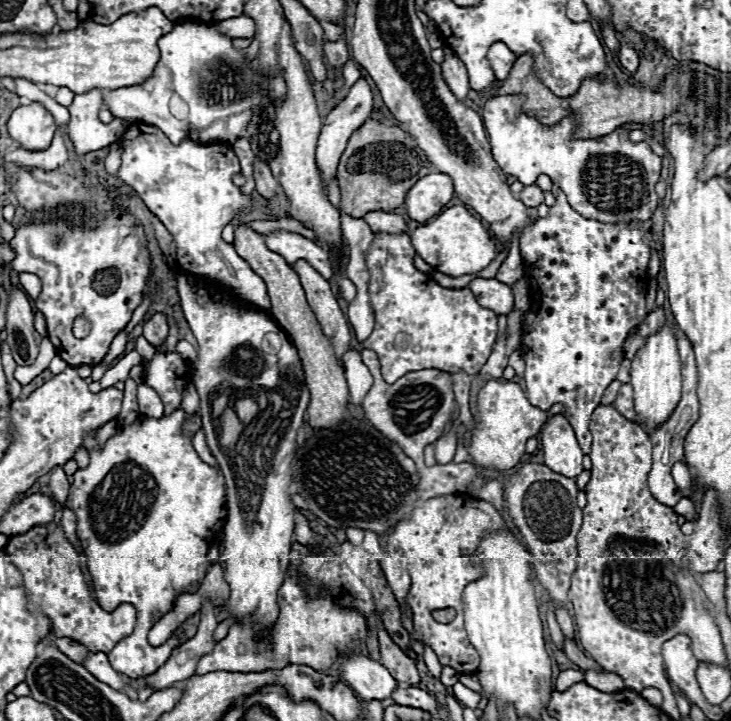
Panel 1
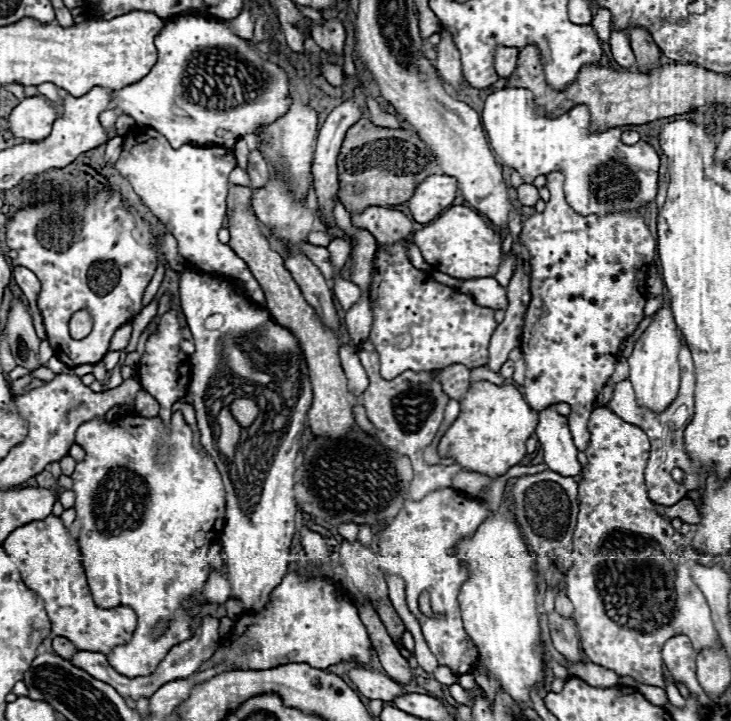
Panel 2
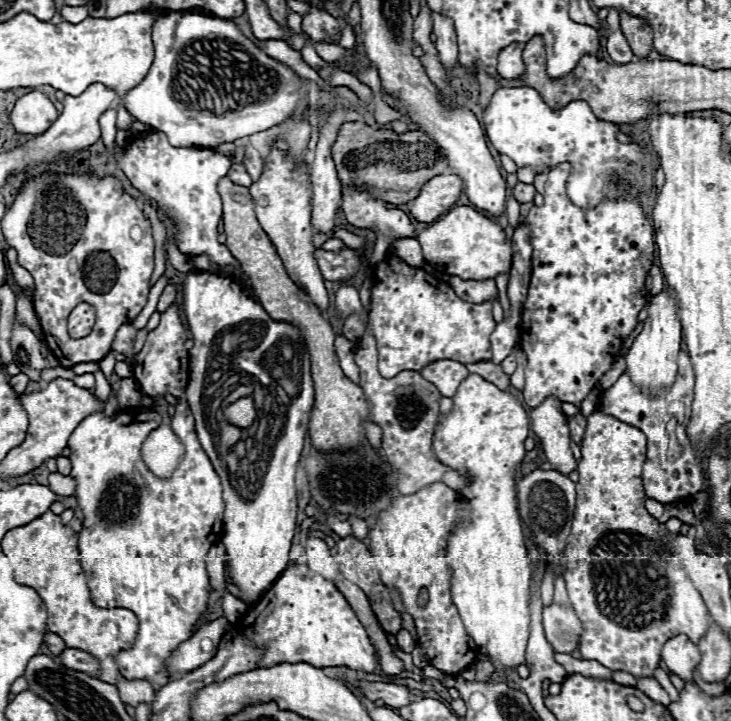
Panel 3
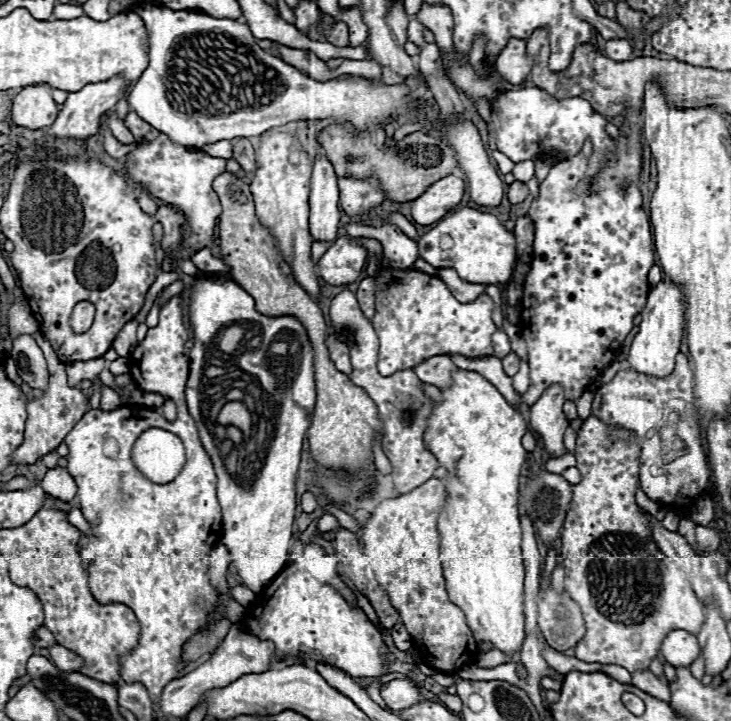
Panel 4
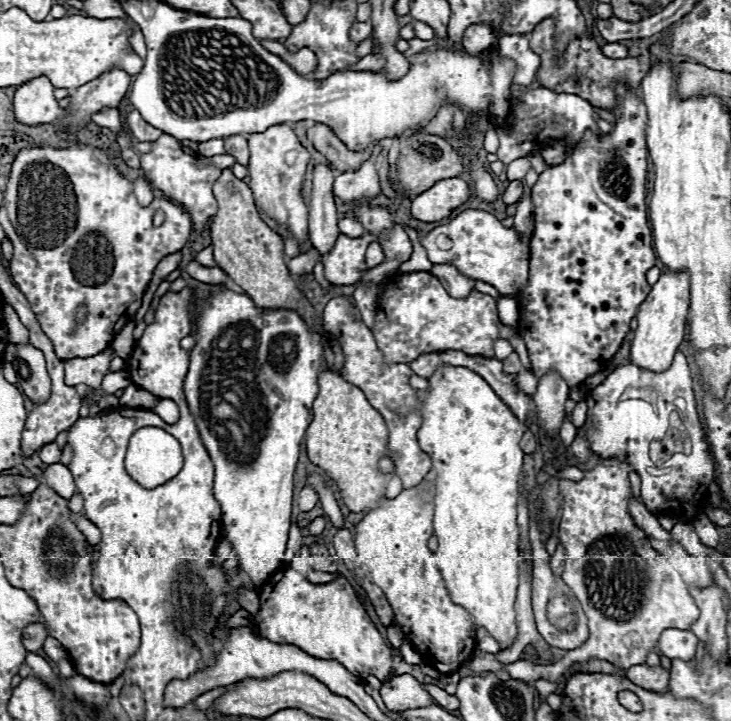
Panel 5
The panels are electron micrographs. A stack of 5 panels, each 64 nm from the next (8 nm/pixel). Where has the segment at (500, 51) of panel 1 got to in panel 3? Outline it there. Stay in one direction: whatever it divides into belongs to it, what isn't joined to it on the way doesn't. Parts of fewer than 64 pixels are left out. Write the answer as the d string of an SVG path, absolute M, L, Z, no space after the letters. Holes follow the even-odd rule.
M510 44L506 46L500 56L498 56L498 74L506 80L518 80L524 70L526 70L526 64L522 62L522 50L524 50L524 44Z

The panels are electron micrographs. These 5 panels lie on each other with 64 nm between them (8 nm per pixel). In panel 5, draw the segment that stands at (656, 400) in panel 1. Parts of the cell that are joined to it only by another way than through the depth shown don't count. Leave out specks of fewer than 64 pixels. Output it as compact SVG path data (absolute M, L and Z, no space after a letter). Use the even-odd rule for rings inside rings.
M664 268L660 272L658 282L652 286L648 298L638 306L636 320L636 338L632 342L630 358L640 368L662 372L672 364L672 358L682 344L684 332L686 332L686 316L688 316L688 304L690 304L690 288L686 272L672 272Z

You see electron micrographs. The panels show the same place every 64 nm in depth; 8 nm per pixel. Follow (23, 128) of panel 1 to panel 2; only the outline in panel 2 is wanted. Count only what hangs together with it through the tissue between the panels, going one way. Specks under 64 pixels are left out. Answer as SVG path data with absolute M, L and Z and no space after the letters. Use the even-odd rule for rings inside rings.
M30 96L12 110L8 122L14 136L36 142L50 134L56 118L58 114L54 106L44 96Z

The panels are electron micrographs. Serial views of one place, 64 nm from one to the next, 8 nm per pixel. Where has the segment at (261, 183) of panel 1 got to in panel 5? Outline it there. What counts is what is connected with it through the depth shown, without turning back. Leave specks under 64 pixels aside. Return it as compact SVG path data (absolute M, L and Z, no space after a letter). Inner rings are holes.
M238 134L238 136L230 136L230 138L224 138L224 148L226 148L226 154L234 156L240 164L248 164L248 158L250 158L250 152L248 152L248 142L246 142L246 136Z

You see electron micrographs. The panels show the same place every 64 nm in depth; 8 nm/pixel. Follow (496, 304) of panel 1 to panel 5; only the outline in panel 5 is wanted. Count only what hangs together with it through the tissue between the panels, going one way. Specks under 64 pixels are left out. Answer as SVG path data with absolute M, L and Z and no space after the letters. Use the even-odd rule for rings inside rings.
M434 264L430 268L430 274L436 276L442 286L448 290L450 296L454 298L466 298L472 290L474 290L474 280L466 278L464 274L460 274L452 264Z

